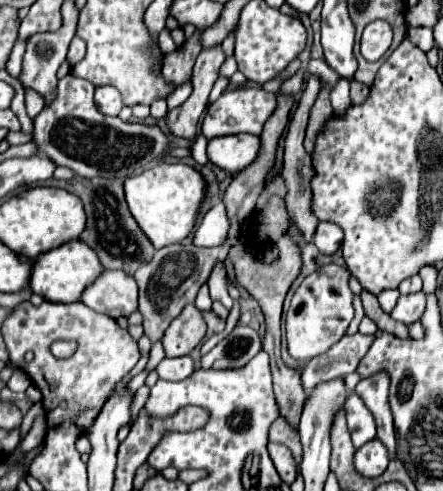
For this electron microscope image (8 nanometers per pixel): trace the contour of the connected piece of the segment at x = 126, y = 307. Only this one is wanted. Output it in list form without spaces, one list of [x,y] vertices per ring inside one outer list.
[[[105,270],[87,286],[81,302],[111,318],[129,316],[137,310],[137,284],[121,270]]]

